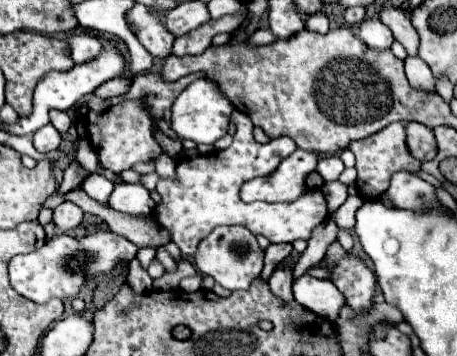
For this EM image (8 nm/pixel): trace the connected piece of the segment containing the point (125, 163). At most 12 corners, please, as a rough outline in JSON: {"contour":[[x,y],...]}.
{"contour":[[134,78],[130,92],[86,94],[86,136],[120,174],[156,160],[152,130],[196,78]]}

